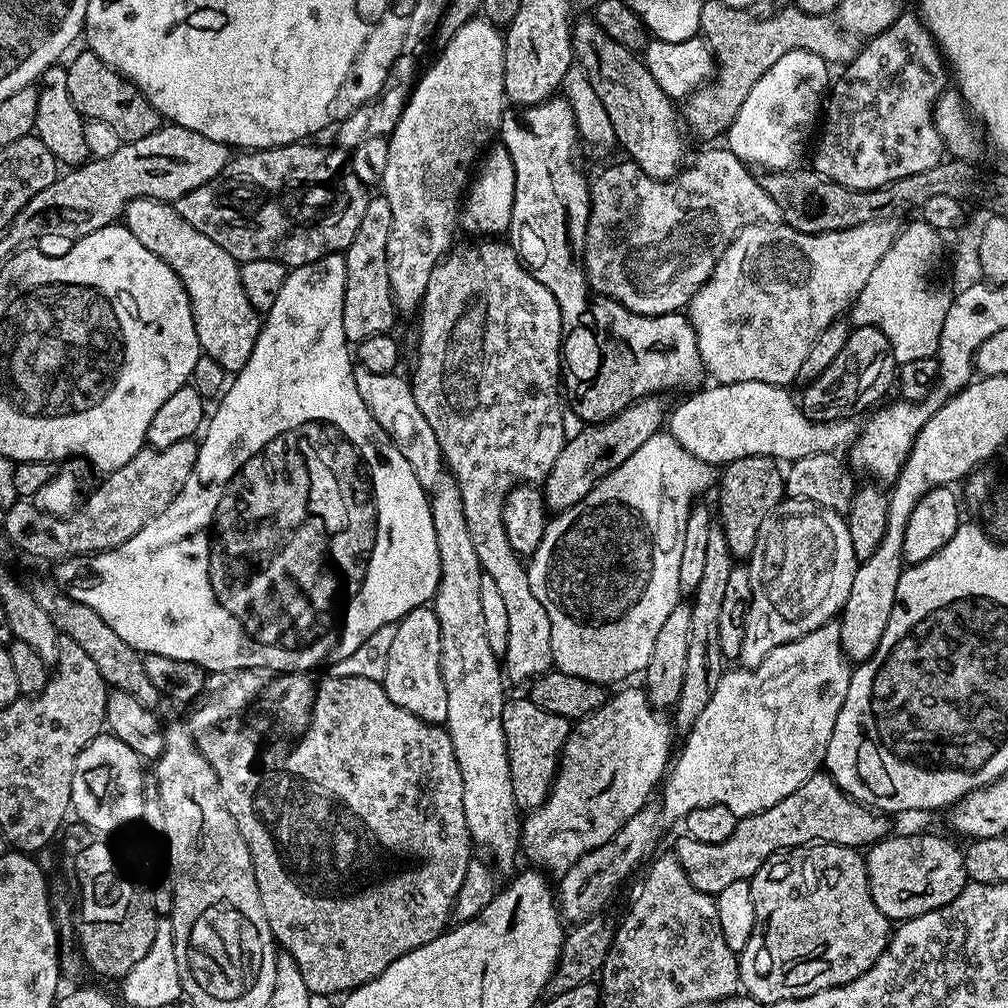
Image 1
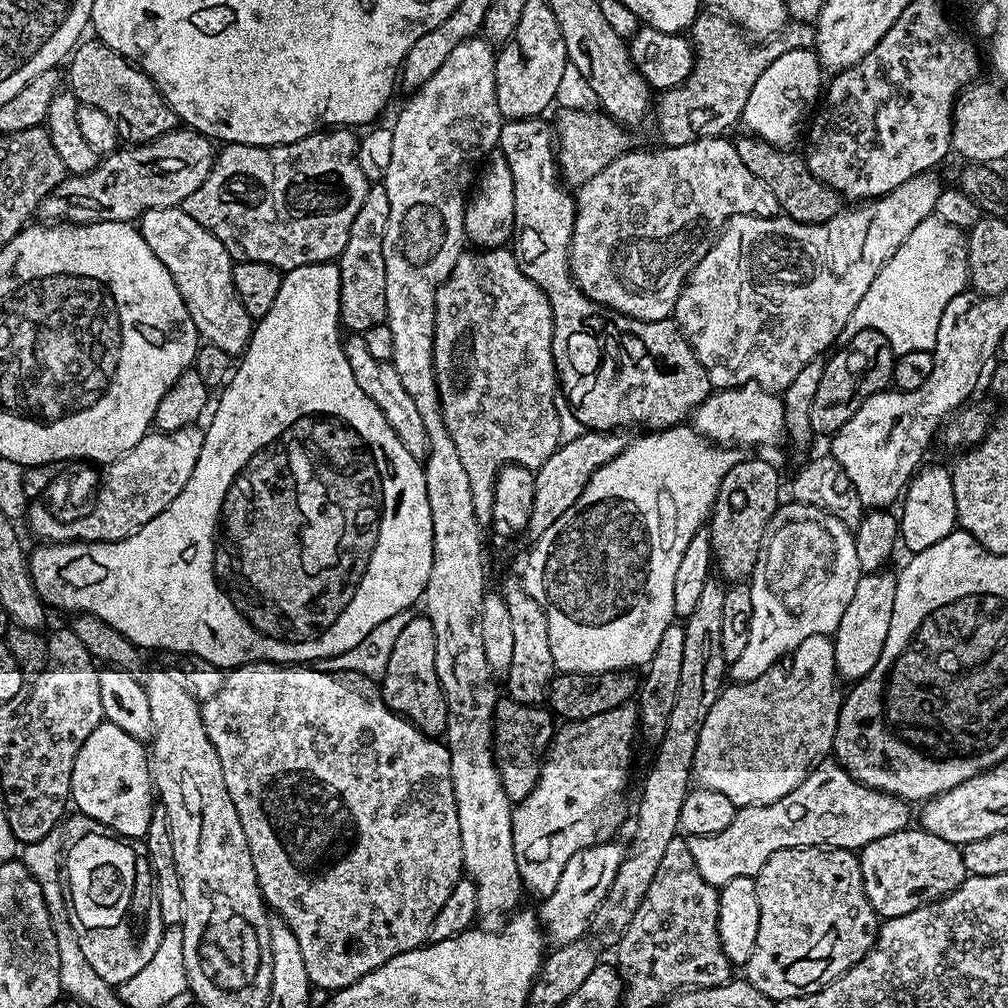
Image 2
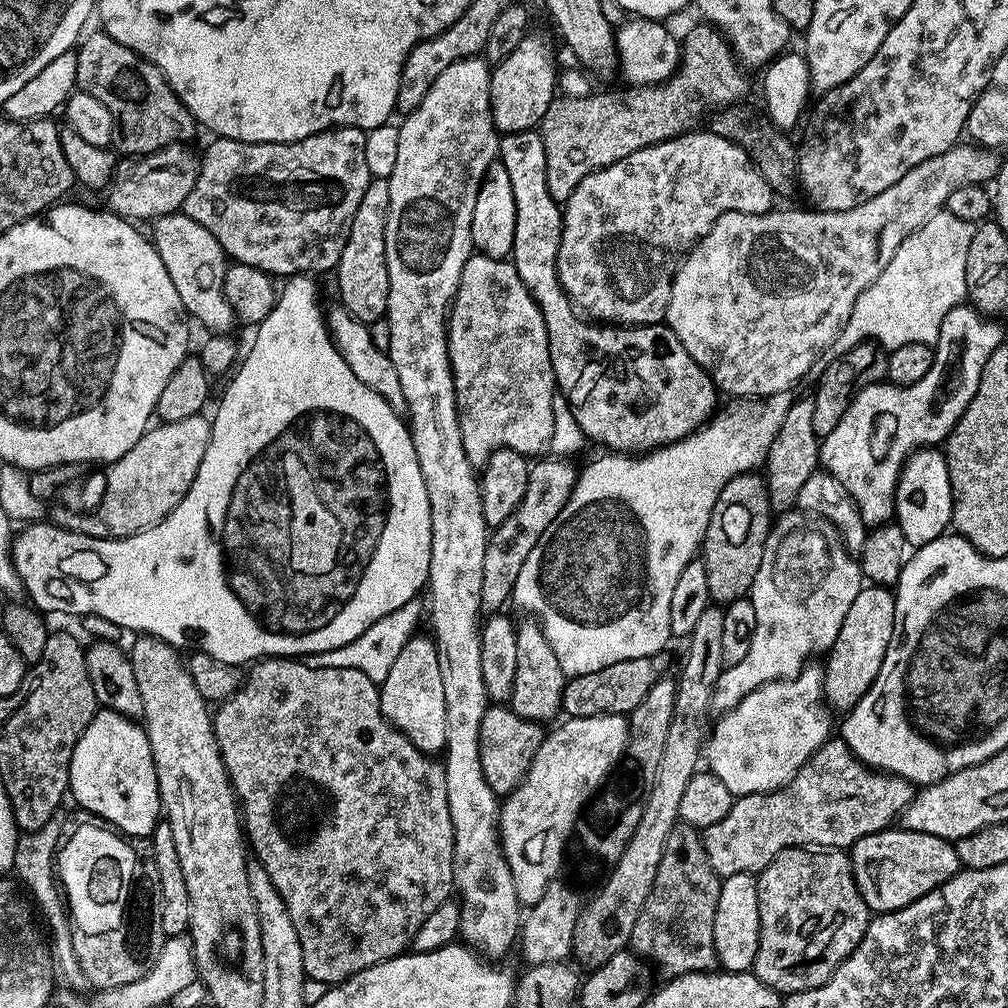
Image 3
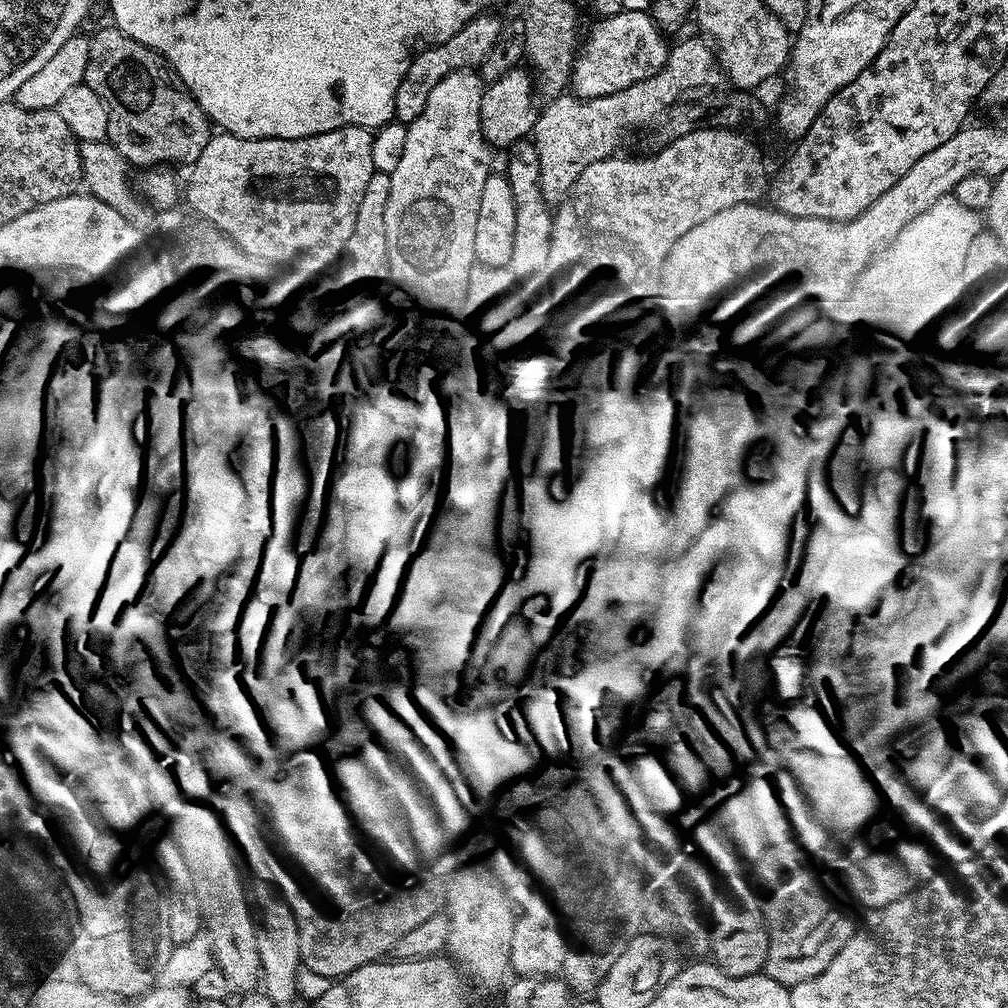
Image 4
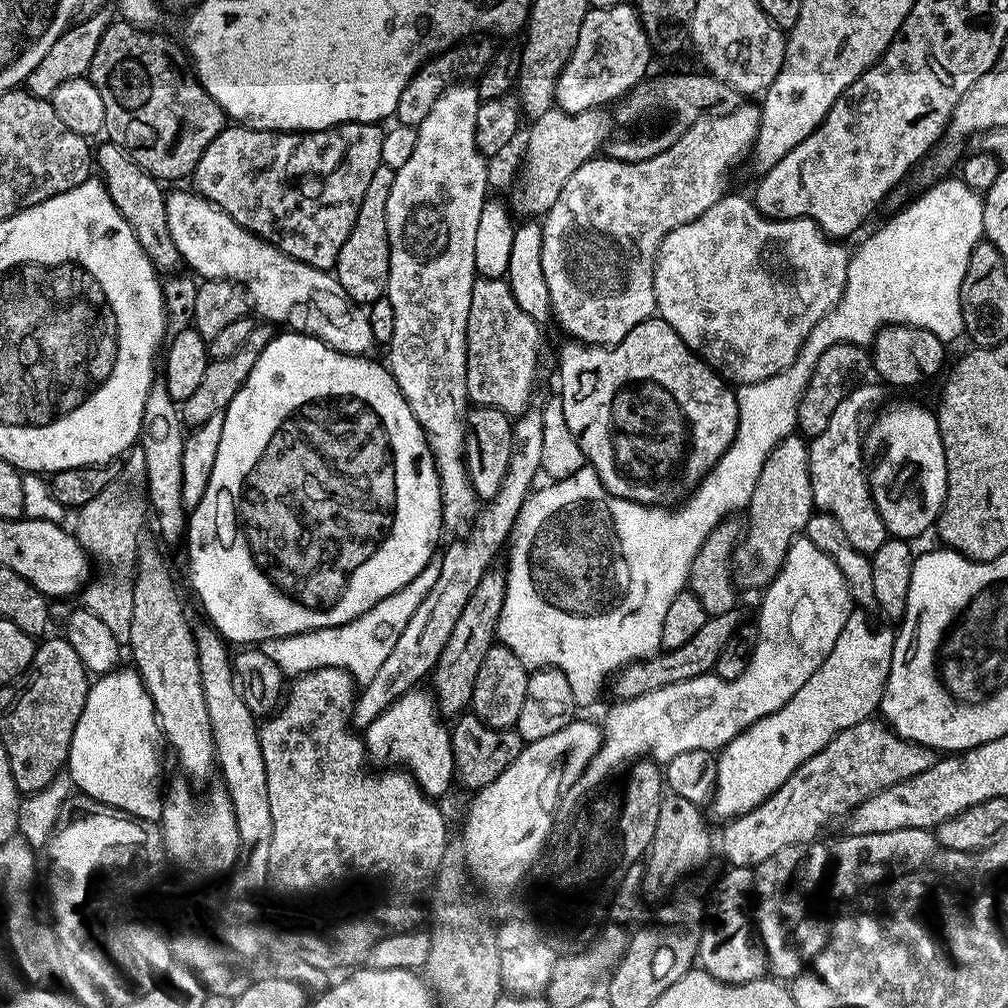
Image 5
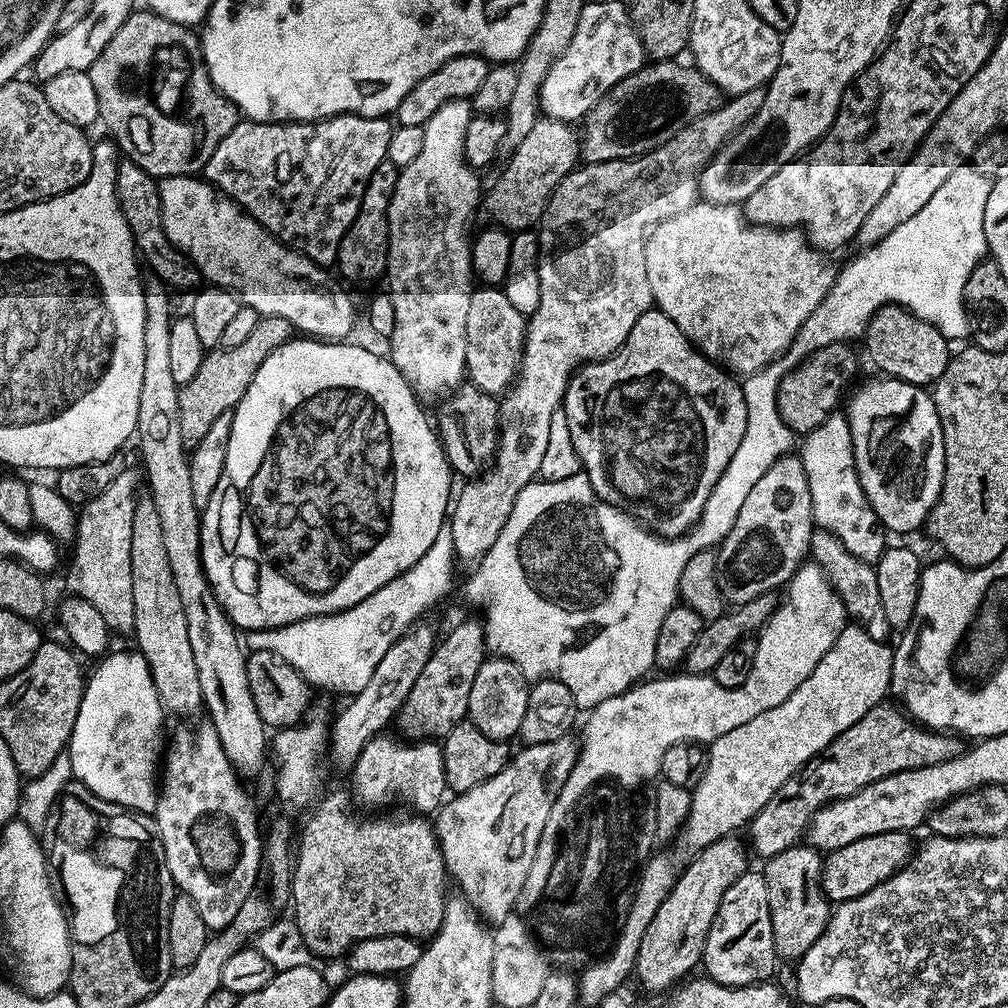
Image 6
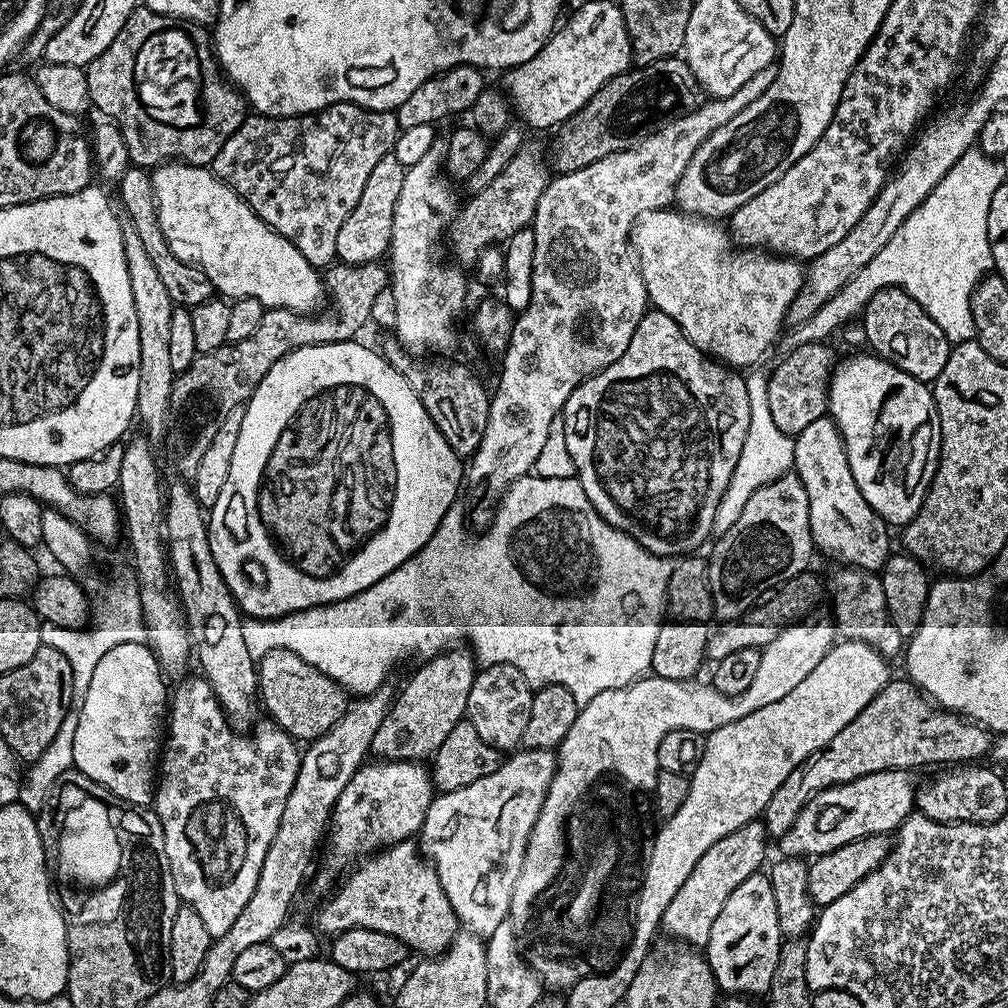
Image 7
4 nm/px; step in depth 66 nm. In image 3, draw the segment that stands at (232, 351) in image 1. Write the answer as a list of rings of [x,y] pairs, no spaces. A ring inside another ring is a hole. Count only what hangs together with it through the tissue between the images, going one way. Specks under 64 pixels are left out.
[[[183,211],[159,216],[151,228],[150,239],[158,258],[162,258],[162,266],[166,266],[166,274],[170,274],[170,282],[174,282],[174,290],[178,290],[178,298],[182,298],[185,313],[193,321],[196,319],[202,327],[209,328],[209,333],[231,333],[231,328],[237,327],[238,321],[230,302],[226,302],[226,257],[218,238],[214,238],[214,234],[206,230],[206,226],[198,226],[194,218],[185,216]]]

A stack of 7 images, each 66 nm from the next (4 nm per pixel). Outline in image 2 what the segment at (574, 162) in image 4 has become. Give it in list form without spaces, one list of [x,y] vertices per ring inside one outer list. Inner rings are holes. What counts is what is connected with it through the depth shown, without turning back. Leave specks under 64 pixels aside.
[[[697,11],[690,29],[690,43],[694,53],[690,74],[678,86],[663,89],[654,104],[654,120],[656,116],[656,132],[660,135],[659,143],[670,148],[677,148],[686,146],[686,142],[728,134],[735,124],[741,123],[746,110],[746,101],[750,99],[750,90],[754,90],[754,82],[758,82],[758,78],[762,78],[762,70],[766,70],[766,66],[770,66],[770,62],[774,62],[774,58],[782,58],[782,54],[786,54],[790,50],[812,48],[815,42],[816,29],[811,24],[789,22],[775,36],[765,39],[763,42],[753,42],[739,24],[734,23],[720,12]],[[561,107],[554,119],[554,147],[560,179],[569,189],[575,190],[590,182],[594,174],[606,170],[610,162],[633,147],[633,133],[624,125],[605,116],[600,110],[574,110]]]

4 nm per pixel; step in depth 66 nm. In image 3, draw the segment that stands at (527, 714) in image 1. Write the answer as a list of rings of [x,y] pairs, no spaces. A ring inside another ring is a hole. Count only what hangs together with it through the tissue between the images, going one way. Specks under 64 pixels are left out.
[[[504,702],[493,703],[486,710],[486,714],[482,714],[480,727],[482,774],[490,790],[494,790],[497,797],[503,798],[512,793],[515,788],[520,787],[520,783],[528,775],[546,735],[545,729],[540,728],[543,727],[537,721],[522,718]]]

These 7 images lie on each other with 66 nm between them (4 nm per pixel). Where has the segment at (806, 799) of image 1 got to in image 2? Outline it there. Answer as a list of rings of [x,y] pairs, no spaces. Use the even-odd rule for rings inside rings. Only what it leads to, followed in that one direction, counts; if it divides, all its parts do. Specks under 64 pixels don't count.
[[[825,758],[786,798],[773,804],[737,808],[734,822],[718,834],[687,837],[694,866],[706,882],[717,886],[730,878],[755,877],[778,850],[787,848],[846,848],[859,850],[886,834],[909,827],[909,801],[859,784],[835,759]]]

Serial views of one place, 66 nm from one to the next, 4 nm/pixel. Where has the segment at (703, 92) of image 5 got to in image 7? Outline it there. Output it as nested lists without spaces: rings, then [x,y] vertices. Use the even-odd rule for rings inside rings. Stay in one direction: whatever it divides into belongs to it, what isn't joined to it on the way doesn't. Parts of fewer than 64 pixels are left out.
[[[679,55],[662,58],[610,78],[570,118],[555,129],[552,140],[552,164],[557,173],[582,170],[598,158],[618,154],[641,144],[660,125],[692,112],[702,103],[702,89],[688,64]]]

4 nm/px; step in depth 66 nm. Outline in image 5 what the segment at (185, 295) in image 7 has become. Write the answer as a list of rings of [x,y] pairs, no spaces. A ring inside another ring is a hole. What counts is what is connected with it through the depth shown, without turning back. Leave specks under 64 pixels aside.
[[[104,142],[100,149],[95,149],[94,168],[99,179],[104,181],[104,188],[114,206],[118,206],[118,214],[122,214],[130,230],[134,230],[138,246],[142,246],[157,273],[176,272],[182,268],[184,259],[182,254],[178,254],[178,246],[174,246],[174,238],[170,238],[170,226],[166,226],[166,192],[160,189],[163,188],[161,181],[142,170],[142,166],[134,163],[117,144],[111,142]]]

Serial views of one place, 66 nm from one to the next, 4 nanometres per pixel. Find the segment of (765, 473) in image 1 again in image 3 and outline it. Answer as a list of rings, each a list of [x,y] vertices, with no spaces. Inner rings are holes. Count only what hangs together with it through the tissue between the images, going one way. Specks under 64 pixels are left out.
[[[759,471],[742,472],[726,482],[716,499],[702,545],[706,586],[710,586],[710,597],[715,603],[727,606],[751,593],[773,523],[774,509],[768,499],[768,482]]]

